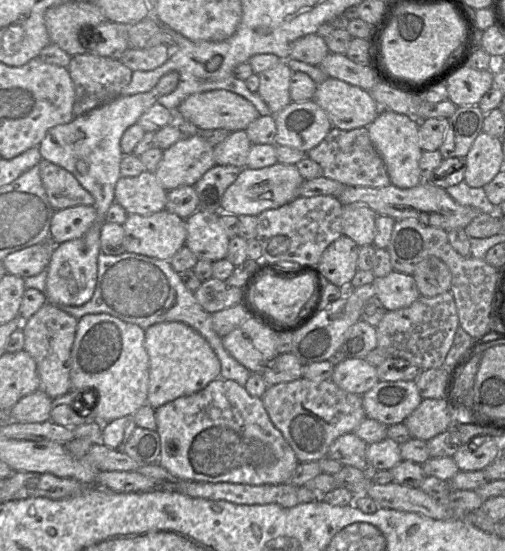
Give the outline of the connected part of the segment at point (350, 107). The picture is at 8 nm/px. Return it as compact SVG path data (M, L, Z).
M332 77L317 85L313 100L326 112L333 127L343 130L368 127L380 113L369 91Z

